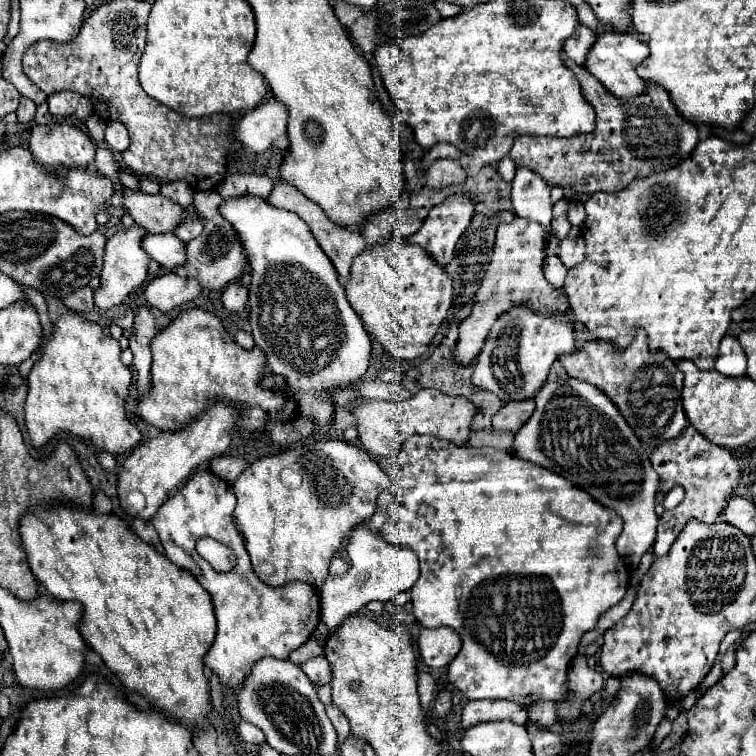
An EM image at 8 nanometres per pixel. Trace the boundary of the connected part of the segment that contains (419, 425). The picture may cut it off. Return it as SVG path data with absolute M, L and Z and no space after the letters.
M421 389L411 399L401 403L361 399L353 407L353 417L355 417L355 427L359 431L359 441L365 447L365 451L371 457L393 457L393 453L399 451L401 443L413 433L433 435L463 445L469 439L473 403L469 403L469 399L465 397L447 395L437 389Z

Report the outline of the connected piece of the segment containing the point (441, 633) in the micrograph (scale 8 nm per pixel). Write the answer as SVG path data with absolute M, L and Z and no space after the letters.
M449 627L423 629L419 637L419 653L429 667L443 667L453 661L461 649L459 635Z

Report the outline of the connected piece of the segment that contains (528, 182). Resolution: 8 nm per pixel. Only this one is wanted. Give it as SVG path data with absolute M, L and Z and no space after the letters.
M517 167L513 189L511 189L511 201L513 211L519 217L543 223L547 229L551 227L551 197L549 197L549 185L527 167Z

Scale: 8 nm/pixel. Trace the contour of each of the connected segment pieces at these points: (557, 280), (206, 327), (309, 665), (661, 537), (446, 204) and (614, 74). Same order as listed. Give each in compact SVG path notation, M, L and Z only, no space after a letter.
M547 255L545 263L543 263L543 275L555 289L563 289L567 267L561 263L561 259L557 255Z
M181 311L165 329L157 331L151 341L151 351L151 389L137 401L135 413L161 431L173 431L187 425L205 409L205 403L209 401L223 401L235 407L249 405L243 407L245 415L239 421L243 435L261 431L265 421L282 421L283 411L289 411L289 399L285 395L261 389L257 385L265 373L263 351L259 351L259 347L251 351L241 349L225 331L221 319L209 311Z
M319 655L319 657L313 657L309 661L305 661L301 665L301 669L305 671L305 675L315 683L315 685L327 685L329 679L333 677L333 671L325 659L325 655Z
M687 423L685 431L677 439L669 439L665 443L659 443L651 453L651 465L659 473L661 481L665 485L683 485L685 487L685 499L671 511L665 511L659 519L657 527L657 541L653 545L653 553L657 557L665 555L673 541L677 539L679 531L685 527L685 523L695 517L703 523L717 523L721 517L721 507L725 507L729 497L735 497L739 479L741 479L741 467L737 457L723 447L717 447L715 443L709 443L697 429L693 429L691 423Z
M455 193L455 195L447 197L441 205L435 205L429 211L429 217L423 221L423 227L409 237L409 243L421 245L427 253L433 255L433 259L439 265L443 265L443 267L449 265L451 259L453 259L453 251L455 251L457 241L467 231L467 227L469 227L473 215L475 215L475 205L477 205L477 199L475 197L469 197L465 193Z
M617 31L601 33L587 57L589 59L587 59L585 67L591 71L591 75L597 77L607 87L607 91L611 91L619 99L633 99L649 87L647 81L643 81L635 75L637 65L641 65L649 57L649 47L635 33L617 33Z

